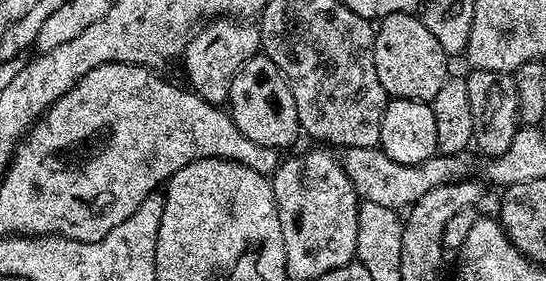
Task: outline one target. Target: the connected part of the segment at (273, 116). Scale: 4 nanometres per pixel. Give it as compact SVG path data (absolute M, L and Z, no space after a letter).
M264 55L247 59L247 63L239 67L239 75L235 75L235 83L231 83L227 112L235 127L239 127L247 139L252 139L262 147L285 151L296 139L297 133L302 132L289 79L271 58Z

